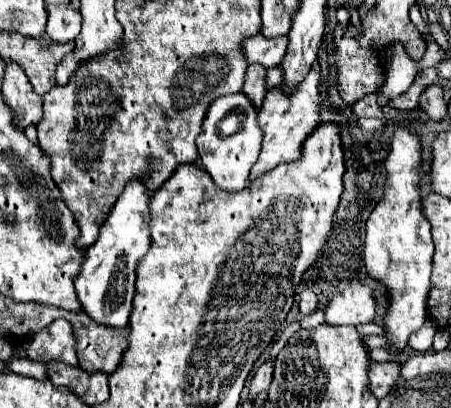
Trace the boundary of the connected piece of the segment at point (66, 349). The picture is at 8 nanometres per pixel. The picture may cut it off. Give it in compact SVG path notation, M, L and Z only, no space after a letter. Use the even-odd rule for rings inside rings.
M56 319L36 335L30 335L30 339L24 339L24 349L32 361L48 363L48 359L56 359L72 367L78 365L76 337L72 325L64 319Z

